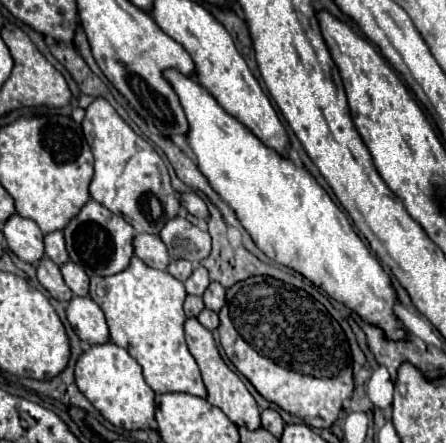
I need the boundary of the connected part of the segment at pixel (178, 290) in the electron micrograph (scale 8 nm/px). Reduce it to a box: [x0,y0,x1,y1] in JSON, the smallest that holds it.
[90,256,206,398]

